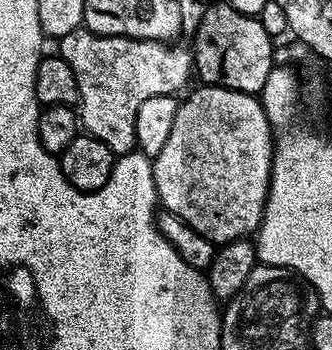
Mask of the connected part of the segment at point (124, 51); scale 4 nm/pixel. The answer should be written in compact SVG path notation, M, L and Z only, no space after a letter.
M84 26L64 34L56 52L76 74L76 111L85 135L94 136L114 151L115 157L133 152L136 142L136 114L148 98L173 96L189 82L194 72L191 49L182 42L171 46L161 40L133 40L127 36L98 36Z

